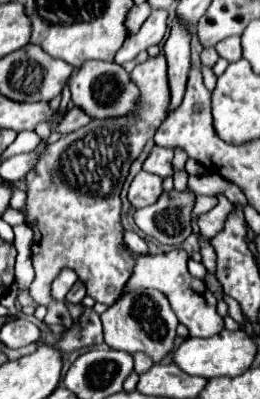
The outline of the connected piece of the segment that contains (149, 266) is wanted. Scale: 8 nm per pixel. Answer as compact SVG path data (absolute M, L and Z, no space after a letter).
M176 248L172 252L162 252L162 254L136 254L130 250L130 254L136 264L134 264L134 272L132 272L130 280L126 282L126 286L122 290L122 296L130 294L136 288L156 288L168 298L180 324L184 324L190 330L190 336L208 338L208 336L220 334L220 330L224 330L224 322L216 312L216 296L206 288L206 284L202 280L192 278L190 272L186 270L188 252L184 248Z

